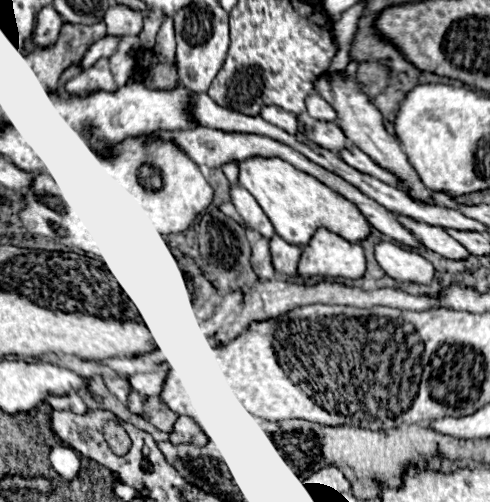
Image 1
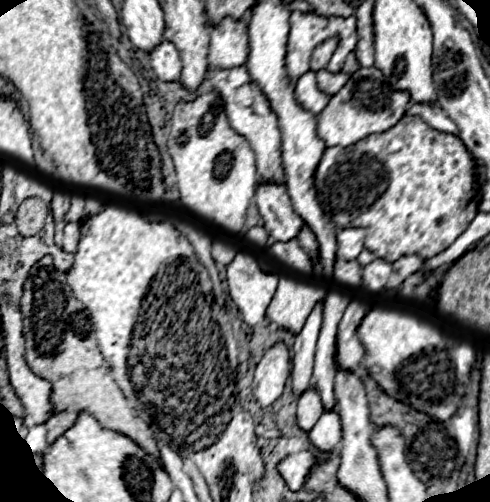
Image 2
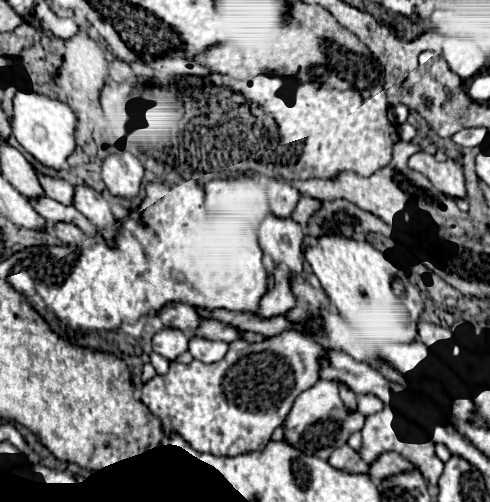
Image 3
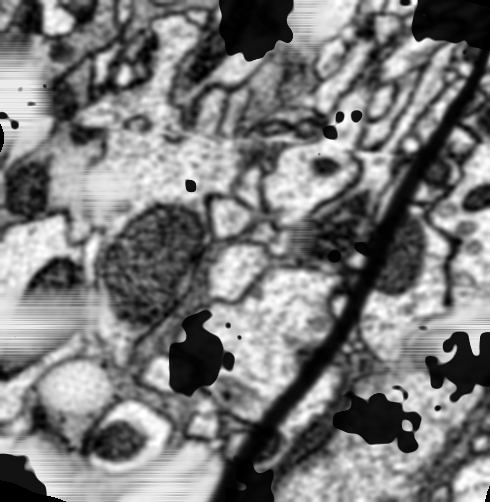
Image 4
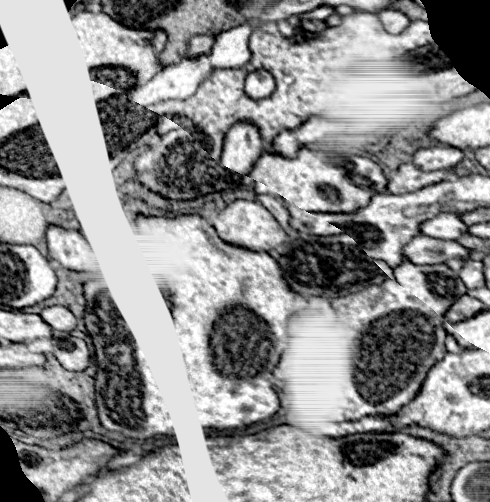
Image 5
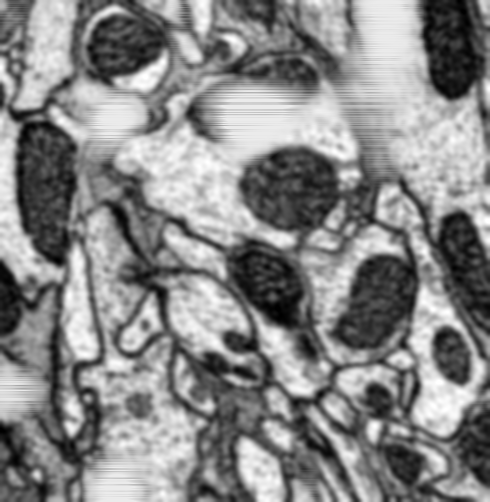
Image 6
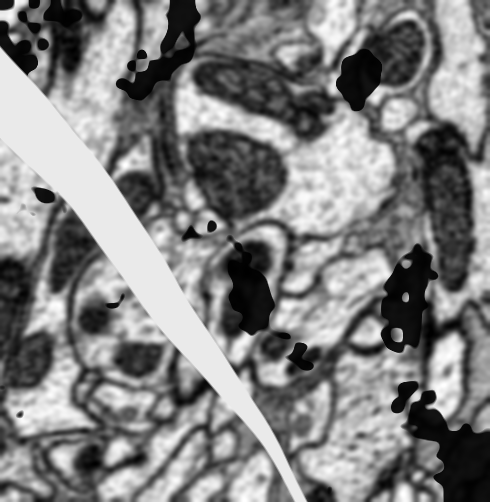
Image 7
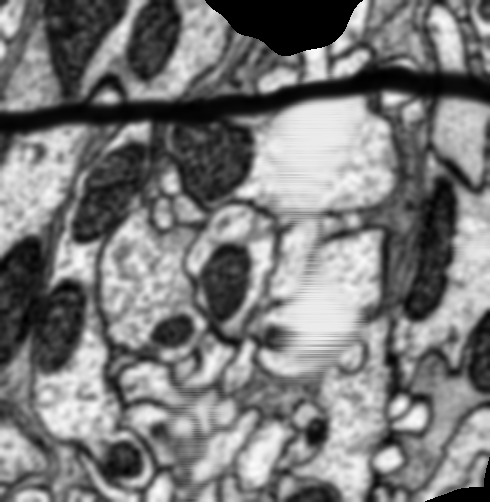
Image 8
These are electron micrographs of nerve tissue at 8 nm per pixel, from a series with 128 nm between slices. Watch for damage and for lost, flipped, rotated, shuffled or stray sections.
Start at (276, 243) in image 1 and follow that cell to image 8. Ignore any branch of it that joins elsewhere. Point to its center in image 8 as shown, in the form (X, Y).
(351, 358)

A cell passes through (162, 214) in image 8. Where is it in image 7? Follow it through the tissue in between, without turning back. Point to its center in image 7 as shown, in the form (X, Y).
(184, 222)

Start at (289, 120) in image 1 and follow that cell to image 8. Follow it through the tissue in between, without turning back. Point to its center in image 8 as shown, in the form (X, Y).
(187, 210)

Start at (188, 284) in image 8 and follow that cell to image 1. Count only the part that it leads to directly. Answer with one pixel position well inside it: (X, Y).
(270, 48)

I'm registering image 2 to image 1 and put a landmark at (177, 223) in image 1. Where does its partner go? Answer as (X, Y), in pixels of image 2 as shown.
(203, 201)

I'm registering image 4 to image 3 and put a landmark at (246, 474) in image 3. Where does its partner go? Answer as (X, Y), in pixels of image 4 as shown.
(487, 263)

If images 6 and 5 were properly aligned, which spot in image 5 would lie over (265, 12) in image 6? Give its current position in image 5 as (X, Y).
(56, 399)

